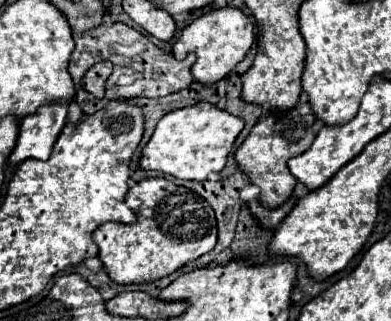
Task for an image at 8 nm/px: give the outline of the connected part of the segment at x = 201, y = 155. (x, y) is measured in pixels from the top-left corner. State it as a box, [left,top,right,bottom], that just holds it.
[139,102,243,180]

